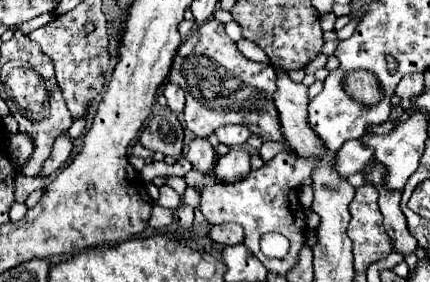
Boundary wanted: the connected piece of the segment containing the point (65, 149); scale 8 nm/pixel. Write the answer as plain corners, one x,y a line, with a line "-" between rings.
62,134
60,140
54,142
54,150
48,156
48,160
44,162
44,168
42,168
42,172
38,176
40,178
54,176
70,160
70,156
72,156
72,140
66,134

